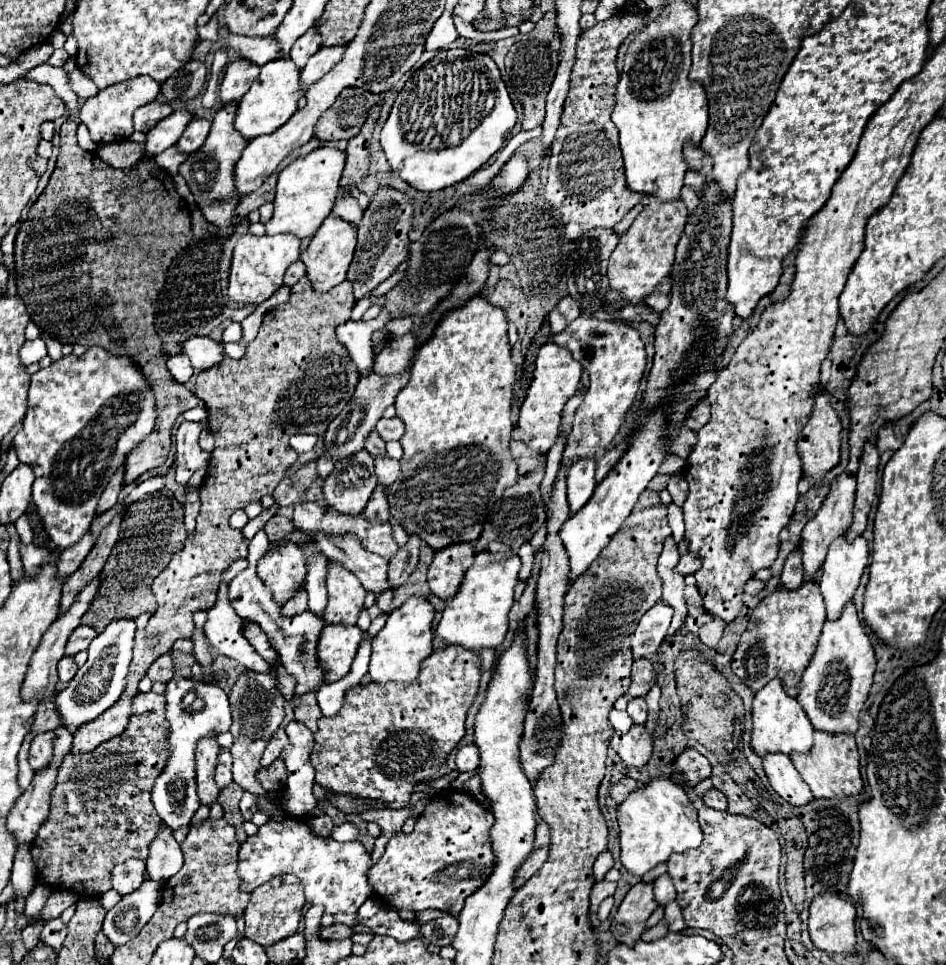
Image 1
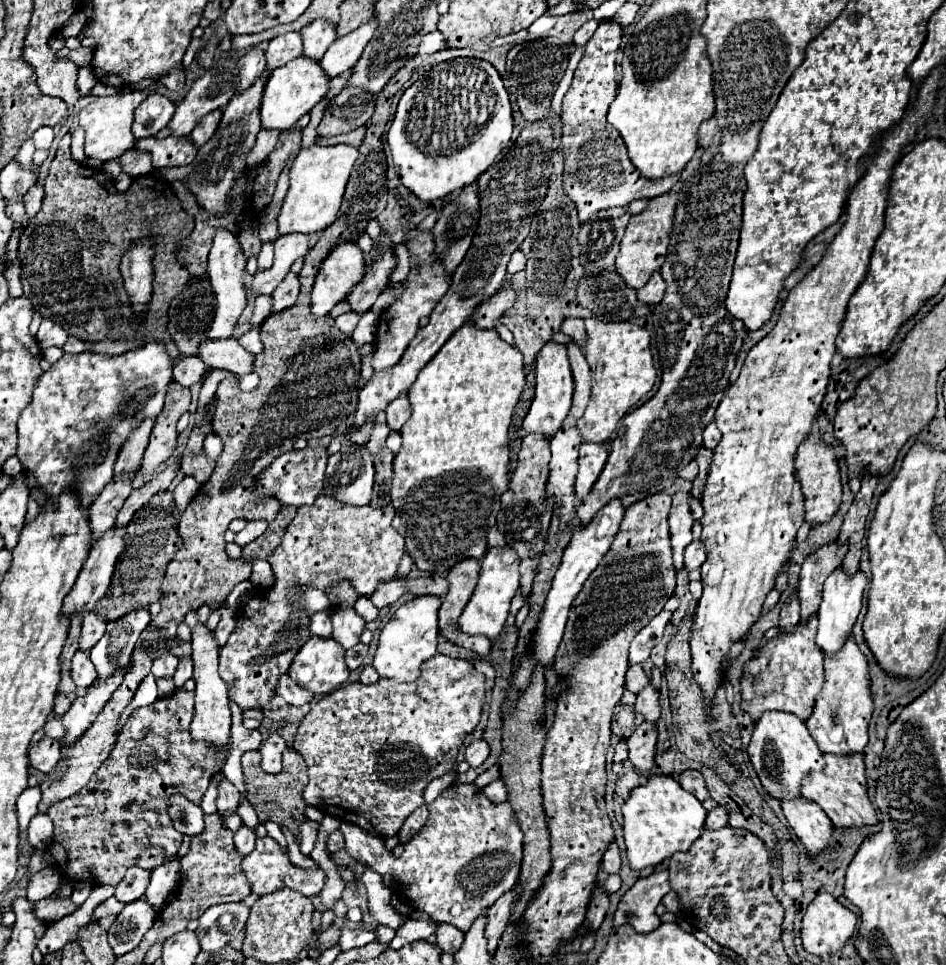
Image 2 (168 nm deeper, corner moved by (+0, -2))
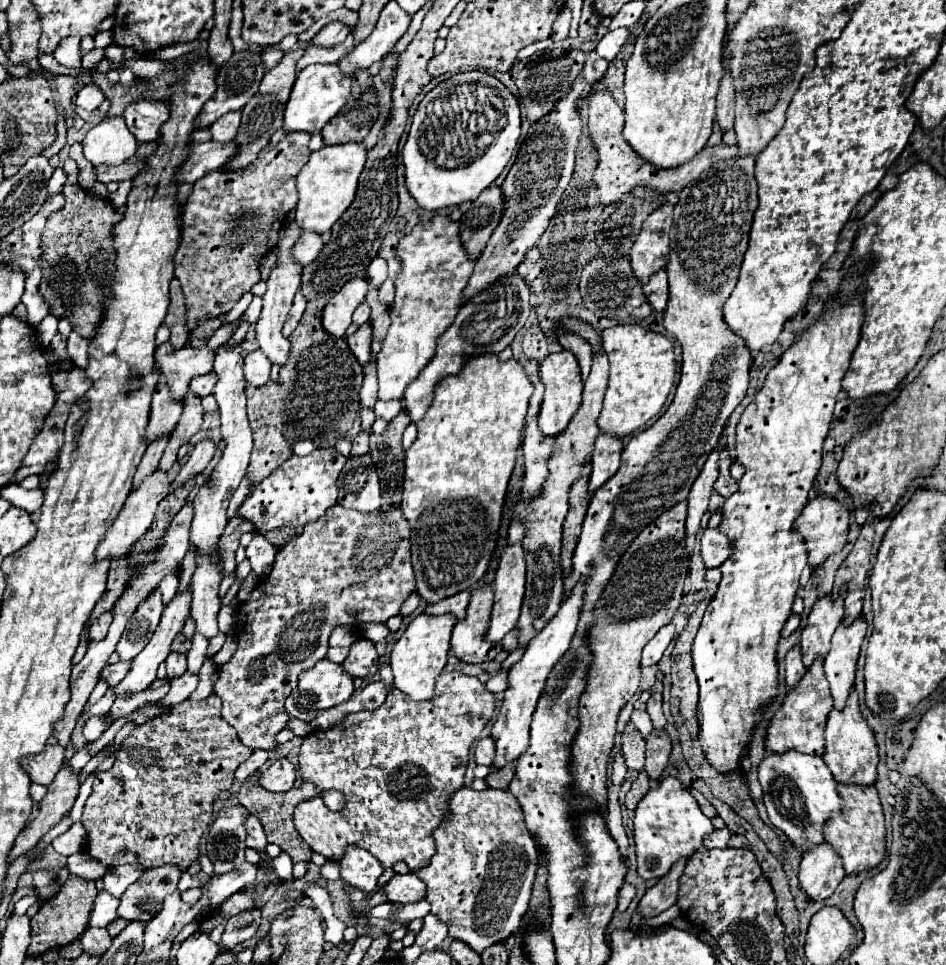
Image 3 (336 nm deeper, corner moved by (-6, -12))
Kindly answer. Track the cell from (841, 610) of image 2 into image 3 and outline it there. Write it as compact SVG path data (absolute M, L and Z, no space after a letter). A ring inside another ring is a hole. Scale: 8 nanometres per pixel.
M859 616L849 626L845 622L839 622L831 638L831 648L827 652L823 668L827 682L831 686L835 708L839 710L845 706L847 694L855 684L855 664L859 658L865 632L867 632L867 622L863 616Z

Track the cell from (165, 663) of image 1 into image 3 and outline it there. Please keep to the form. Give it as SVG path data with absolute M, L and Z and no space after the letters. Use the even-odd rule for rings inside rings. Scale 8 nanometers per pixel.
M171 652L171 654L167 656L165 664L167 664L167 678L169 678L169 680L179 678L179 676L185 674L185 670L187 670L187 662L185 662L185 656L183 656L183 654Z

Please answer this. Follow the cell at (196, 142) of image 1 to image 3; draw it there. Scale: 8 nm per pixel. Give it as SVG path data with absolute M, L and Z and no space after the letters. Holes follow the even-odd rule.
M241 110L231 112L231 114L225 114L223 118L215 120L209 126L211 140L215 140L215 142L229 142L229 140L233 140L233 136L237 134L239 122L241 122Z

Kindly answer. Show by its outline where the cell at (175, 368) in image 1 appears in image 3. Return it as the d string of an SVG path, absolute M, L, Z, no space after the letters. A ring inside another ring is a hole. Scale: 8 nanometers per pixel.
M207 372L207 374L201 374L201 376L195 376L191 378L189 382L189 390L197 396L209 396L211 390L215 388L215 372Z

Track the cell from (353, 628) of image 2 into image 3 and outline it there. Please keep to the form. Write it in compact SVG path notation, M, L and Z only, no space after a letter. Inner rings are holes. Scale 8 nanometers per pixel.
M367 638L355 640L349 648L349 656L343 662L343 668L351 676L371 676L377 672L377 650L375 644Z

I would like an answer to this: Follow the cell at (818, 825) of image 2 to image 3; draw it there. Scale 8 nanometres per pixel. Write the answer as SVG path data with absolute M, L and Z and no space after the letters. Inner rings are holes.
M825 840L815 848L803 850L799 884L811 900L825 900L843 880L845 870L837 850Z

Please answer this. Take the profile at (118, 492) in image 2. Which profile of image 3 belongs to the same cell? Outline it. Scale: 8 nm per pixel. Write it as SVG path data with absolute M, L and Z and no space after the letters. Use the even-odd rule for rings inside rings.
M167 436L165 438L159 438L159 440L155 440L155 442L151 442L147 446L147 450L143 454L143 460L141 460L141 464L139 464L139 468L137 468L135 476L133 476L133 490L139 488L139 484L157 470L159 458L161 458L165 446L167 446Z

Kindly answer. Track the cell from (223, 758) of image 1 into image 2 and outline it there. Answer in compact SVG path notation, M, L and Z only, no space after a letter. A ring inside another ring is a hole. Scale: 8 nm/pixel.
M225 778L219 784L219 798L217 798L217 808L221 816L231 816L237 814L237 808L241 804L241 794L239 790Z

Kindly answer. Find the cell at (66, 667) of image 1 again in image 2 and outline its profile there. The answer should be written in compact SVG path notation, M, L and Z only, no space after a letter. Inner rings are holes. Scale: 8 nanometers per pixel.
M77 652L73 658L71 678L77 688L89 688L97 680L97 670L93 668L93 662L89 660L89 652Z

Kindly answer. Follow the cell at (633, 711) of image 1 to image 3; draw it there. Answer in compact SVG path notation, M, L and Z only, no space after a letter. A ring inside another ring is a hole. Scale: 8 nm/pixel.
M661 692L651 694L651 698L649 698L649 702L647 702L647 714L651 716L655 728L661 730L661 728L667 724L665 714L663 714L663 698L661 698Z

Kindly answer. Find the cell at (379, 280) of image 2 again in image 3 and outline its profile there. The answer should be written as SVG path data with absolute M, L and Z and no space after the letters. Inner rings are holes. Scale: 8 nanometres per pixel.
M367 320L363 326L359 326L359 330L351 336L347 336L347 344L351 346L355 358L359 360L359 364L367 364L369 360L369 348L371 348L371 320Z

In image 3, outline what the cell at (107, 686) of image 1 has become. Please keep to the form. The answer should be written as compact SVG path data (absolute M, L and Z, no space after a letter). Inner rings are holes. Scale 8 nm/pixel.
M155 590L145 602L139 604L139 608L129 618L121 640L117 642L115 654L119 656L119 662L129 662L143 650L143 646L151 640L151 634L159 624L161 610L163 602L159 590Z

